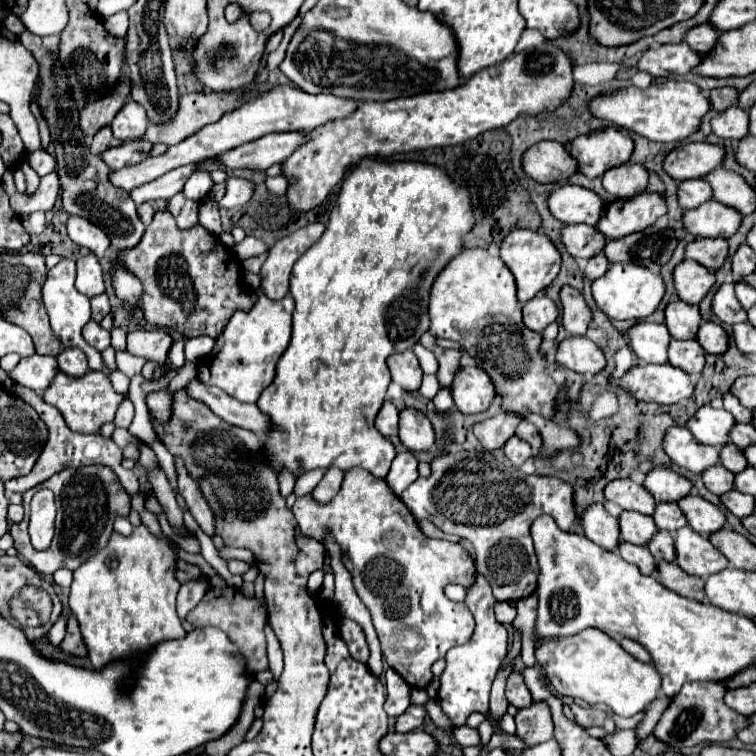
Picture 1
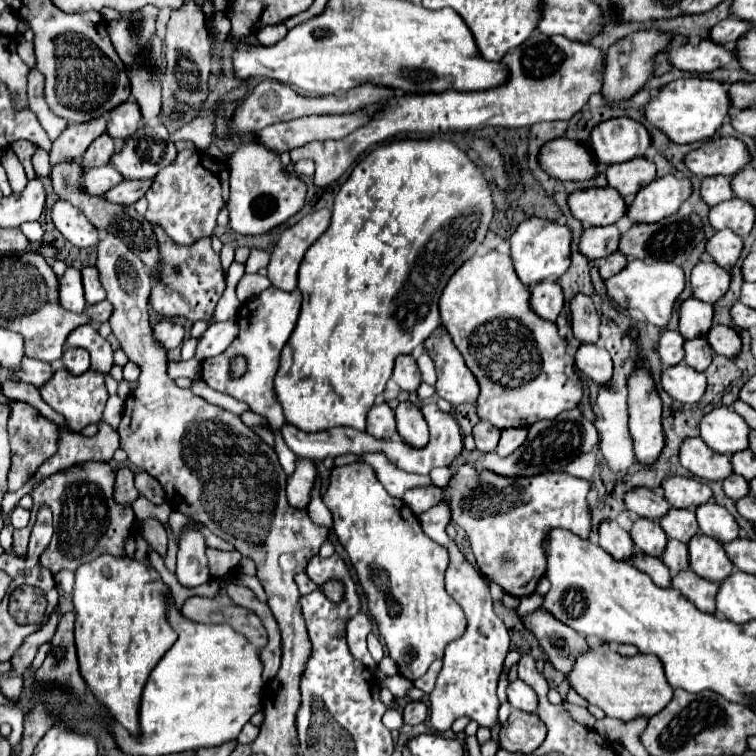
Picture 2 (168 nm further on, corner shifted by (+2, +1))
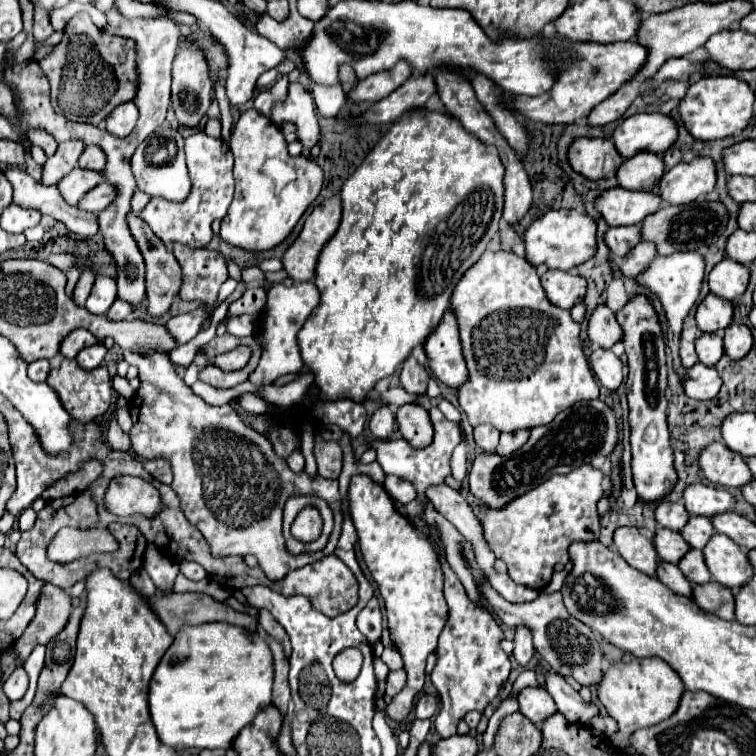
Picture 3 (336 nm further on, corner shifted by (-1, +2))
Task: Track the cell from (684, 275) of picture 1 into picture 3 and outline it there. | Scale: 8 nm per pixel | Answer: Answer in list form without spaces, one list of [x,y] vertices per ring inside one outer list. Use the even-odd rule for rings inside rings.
[[[724,258],[708,274],[708,286],[710,286],[710,292],[720,298],[738,300],[748,286],[748,278],[750,278],[750,272],[744,264]]]

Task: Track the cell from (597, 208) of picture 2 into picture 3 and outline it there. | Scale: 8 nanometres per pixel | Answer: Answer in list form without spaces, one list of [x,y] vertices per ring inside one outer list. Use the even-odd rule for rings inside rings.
[[[610,188],[596,196],[594,208],[608,226],[640,224],[648,214],[660,208],[660,196],[652,192],[632,192],[626,188]]]

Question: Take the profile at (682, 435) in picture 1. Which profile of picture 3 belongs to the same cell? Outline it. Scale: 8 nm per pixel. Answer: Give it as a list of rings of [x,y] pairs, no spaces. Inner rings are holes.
[[[714,442],[712,446],[706,446],[700,452],[698,466],[700,466],[702,478],[706,478],[716,486],[740,488],[752,480],[752,474],[748,472],[744,458],[728,450],[724,442]]]

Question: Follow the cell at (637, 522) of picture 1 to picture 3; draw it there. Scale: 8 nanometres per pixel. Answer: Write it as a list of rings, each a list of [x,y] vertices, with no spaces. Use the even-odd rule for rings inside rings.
[[[658,526],[654,534],[654,548],[662,560],[676,564],[688,552],[690,546],[684,542],[684,538],[680,538],[678,532],[664,530],[662,526]]]

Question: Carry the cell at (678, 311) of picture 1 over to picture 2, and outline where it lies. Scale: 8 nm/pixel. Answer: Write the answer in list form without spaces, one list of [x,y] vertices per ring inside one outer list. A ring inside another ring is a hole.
[[[695,297],[683,301],[679,309],[679,333],[685,339],[701,337],[713,325],[713,305],[703,303]]]

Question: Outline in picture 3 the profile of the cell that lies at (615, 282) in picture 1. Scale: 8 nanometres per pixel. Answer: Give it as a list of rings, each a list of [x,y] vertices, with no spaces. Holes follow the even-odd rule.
[[[680,252],[680,254],[672,254],[672,256],[656,256],[652,266],[648,266],[648,270],[644,270],[644,274],[636,276],[636,282],[650,290],[662,304],[664,308],[664,316],[668,322],[668,346],[672,350],[674,356],[674,368],[678,372],[680,378],[684,378],[684,368],[680,364],[678,358],[678,340],[680,340],[680,332],[682,332],[682,322],[688,314],[688,310],[694,306],[700,286],[702,286],[702,278],[704,278],[704,260],[700,254],[696,252]]]

